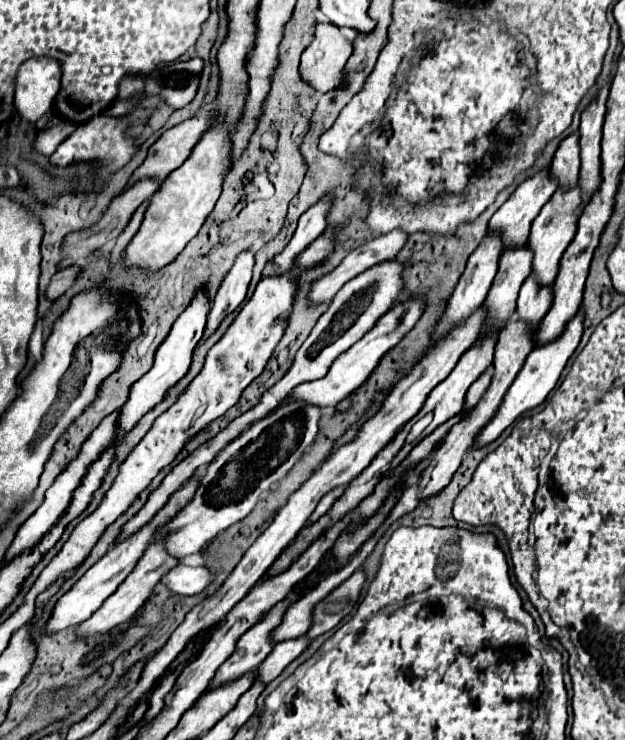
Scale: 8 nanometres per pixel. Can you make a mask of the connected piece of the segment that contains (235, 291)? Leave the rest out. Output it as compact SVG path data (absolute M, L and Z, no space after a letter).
M253 253L239 255L239 261L235 261L231 273L227 273L223 285L219 287L219 293L215 295L215 301L213 301L211 311L207 315L207 327L205 327L201 341L211 337L217 331L217 327L221 325L221 321L243 303L243 299L247 295L249 281L251 281L253 263L255 263Z

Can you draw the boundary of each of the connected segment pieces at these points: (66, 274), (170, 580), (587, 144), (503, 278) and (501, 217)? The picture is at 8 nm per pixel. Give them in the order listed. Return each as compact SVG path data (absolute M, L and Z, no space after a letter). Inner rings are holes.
M69 265L65 269L61 269L59 273L55 273L55 277L51 279L49 283L49 289L47 289L47 297L53 301L53 299L59 299L71 285L73 281L77 279L77 275L81 273L81 265Z
M179 563L175 569L171 569L167 579L163 579L163 583L179 595L197 595L205 591L213 581L215 577L207 567L189 567L185 563Z
M605 85L599 95L581 113L581 187L583 201L591 199L591 193L599 187L599 161L601 161L601 129L607 113L609 85Z
M527 245L505 249L499 259L499 271L495 275L493 287L487 295L487 305L491 305L491 313L487 313L487 323L483 323L483 333L499 331L507 325L509 317L515 311L515 297L519 295L519 285L531 273L533 251Z
M549 169L535 173L533 177L525 179L505 201L503 207L491 217L491 229L503 229L503 237L507 241L527 241L531 221L539 215L539 209L545 201L551 199L557 181L549 175Z

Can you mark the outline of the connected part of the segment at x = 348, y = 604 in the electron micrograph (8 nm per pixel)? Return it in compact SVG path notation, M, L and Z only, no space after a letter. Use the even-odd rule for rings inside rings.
M359 569L349 577L349 581L345 581L341 585L341 589L335 589L335 593L331 593L327 599L323 599L315 607L313 625L307 631L307 637L315 639L315 637L331 631L333 627L337 627L339 621L345 619L355 609L363 583L365 583L365 569Z

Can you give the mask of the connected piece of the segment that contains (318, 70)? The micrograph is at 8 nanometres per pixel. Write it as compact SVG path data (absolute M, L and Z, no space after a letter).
M331 23L315 27L315 39L301 55L303 77L317 91L327 93L345 83L345 63L353 53L353 43L341 35Z

